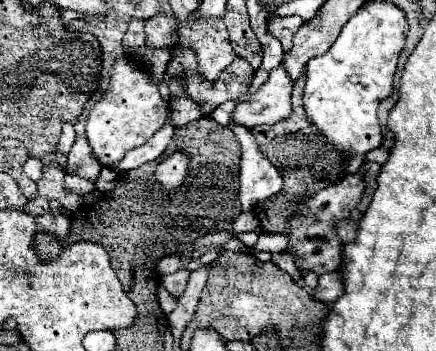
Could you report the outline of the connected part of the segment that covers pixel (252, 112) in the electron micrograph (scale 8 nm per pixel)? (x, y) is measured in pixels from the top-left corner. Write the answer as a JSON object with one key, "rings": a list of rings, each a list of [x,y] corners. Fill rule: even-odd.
{"rings":[[[281,63],[271,71],[267,83],[259,87],[257,93],[247,103],[237,103],[233,111],[233,119],[245,127],[271,125],[291,115],[291,89],[293,79],[289,77],[285,65]]]}

